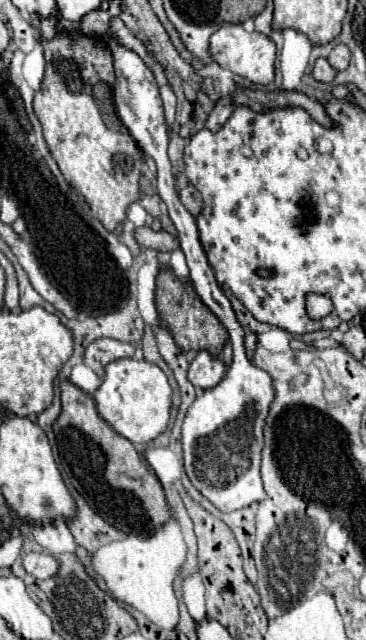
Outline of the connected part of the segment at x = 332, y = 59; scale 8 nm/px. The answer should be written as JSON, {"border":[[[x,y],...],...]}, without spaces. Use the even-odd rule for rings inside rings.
{"border":[[[337,44],[333,48],[333,52],[329,54],[329,64],[335,68],[335,70],[345,70],[349,66],[349,48],[345,44]]]}

